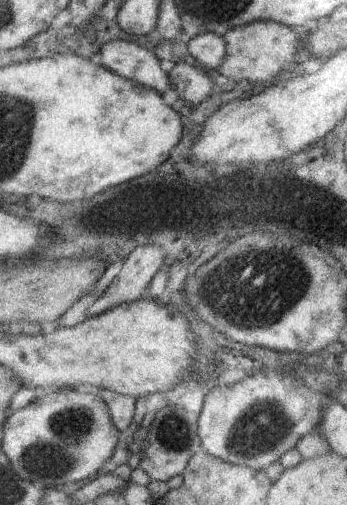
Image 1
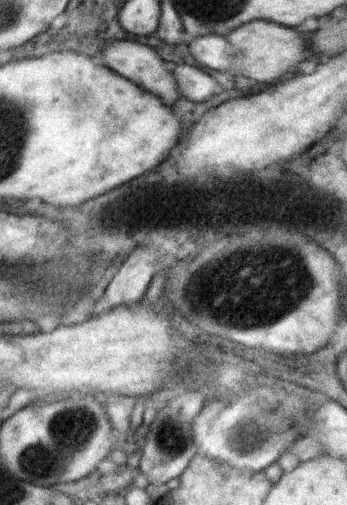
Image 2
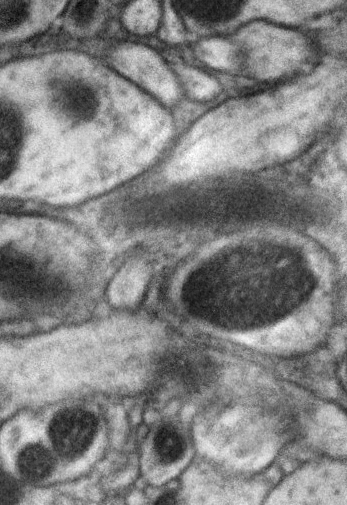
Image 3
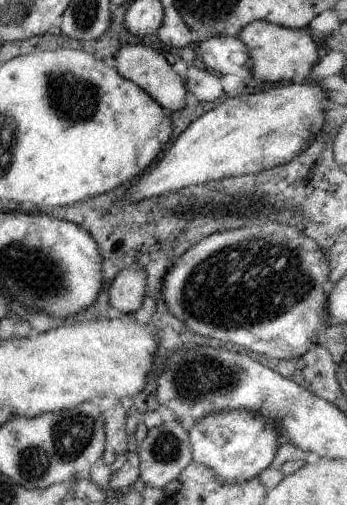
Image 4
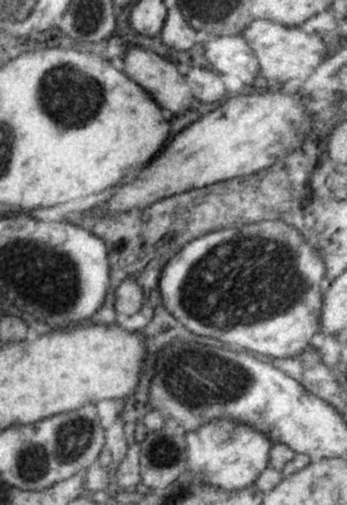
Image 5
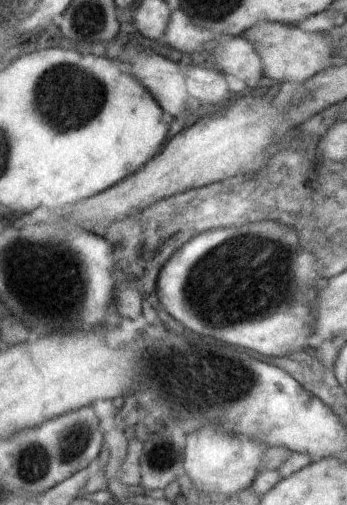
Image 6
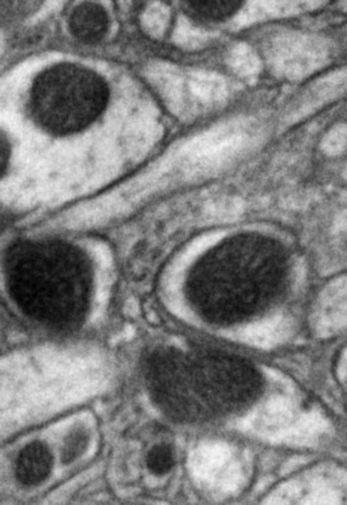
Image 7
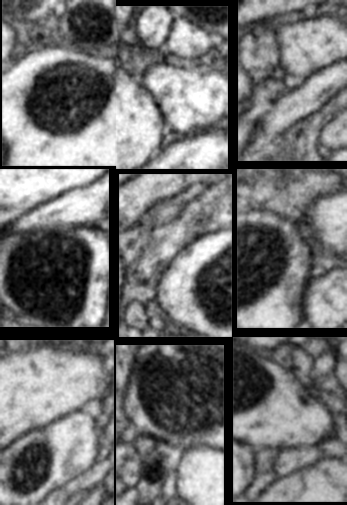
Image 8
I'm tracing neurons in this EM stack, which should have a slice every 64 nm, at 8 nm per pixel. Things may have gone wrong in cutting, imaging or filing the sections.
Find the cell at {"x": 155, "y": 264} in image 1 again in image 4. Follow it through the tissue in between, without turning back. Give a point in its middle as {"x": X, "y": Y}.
{"x": 127, "y": 295}

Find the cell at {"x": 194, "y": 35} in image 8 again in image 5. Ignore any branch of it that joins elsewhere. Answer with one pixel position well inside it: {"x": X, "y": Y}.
{"x": 178, "y": 35}

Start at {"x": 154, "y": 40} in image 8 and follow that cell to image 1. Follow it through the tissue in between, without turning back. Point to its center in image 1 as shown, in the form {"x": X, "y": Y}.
{"x": 138, "y": 15}

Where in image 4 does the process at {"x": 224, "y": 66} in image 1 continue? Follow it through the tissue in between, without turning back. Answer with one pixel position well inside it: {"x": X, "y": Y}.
{"x": 279, "y": 54}

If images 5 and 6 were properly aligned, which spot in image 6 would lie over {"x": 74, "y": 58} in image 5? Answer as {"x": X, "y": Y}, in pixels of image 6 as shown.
{"x": 74, "y": 58}

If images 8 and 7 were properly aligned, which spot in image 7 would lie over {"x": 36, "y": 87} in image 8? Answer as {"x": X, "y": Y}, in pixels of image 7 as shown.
{"x": 34, "y": 90}

